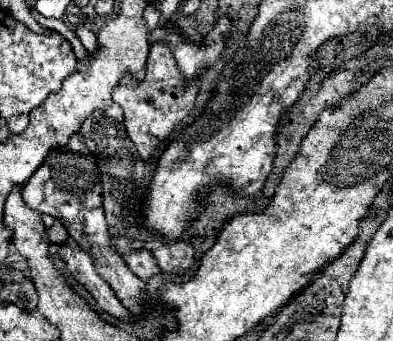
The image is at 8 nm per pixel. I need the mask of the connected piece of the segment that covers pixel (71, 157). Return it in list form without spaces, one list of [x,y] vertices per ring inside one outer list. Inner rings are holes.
[[[81,132],[71,134],[67,146],[53,148],[45,156],[45,162],[33,172],[33,176],[23,186],[23,202],[31,210],[37,210],[39,214],[49,214],[57,218],[67,228],[69,236],[75,238],[81,250],[93,258],[93,266],[97,274],[115,290],[121,304],[131,314],[141,314],[139,304],[145,298],[143,294],[145,282],[125,266],[123,258],[111,246],[111,238],[109,238],[109,230],[101,206],[101,178],[99,178],[97,160],[81,142]]]

